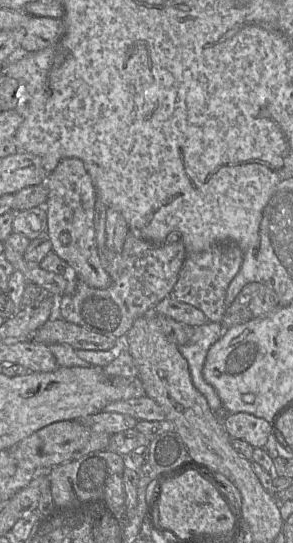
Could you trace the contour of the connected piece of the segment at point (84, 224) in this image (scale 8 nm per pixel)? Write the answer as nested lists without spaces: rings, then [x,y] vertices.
[[[78,158],[62,159],[47,175],[45,185],[46,232],[53,251],[73,269],[73,275],[79,280],[94,288],[108,288],[112,284],[112,278],[102,266],[96,242],[94,225],[96,190],[84,162]]]

